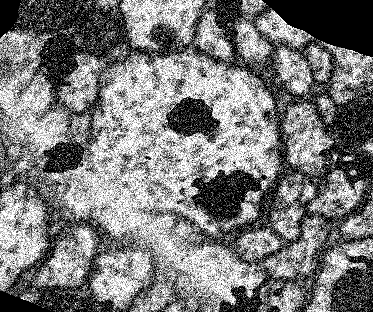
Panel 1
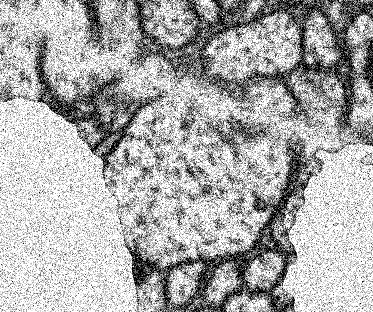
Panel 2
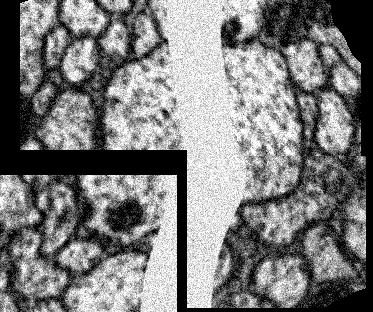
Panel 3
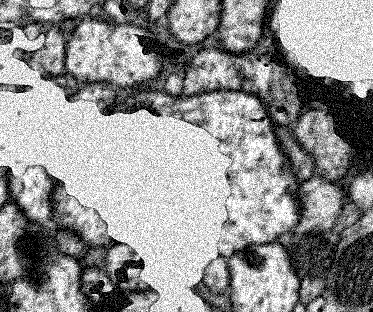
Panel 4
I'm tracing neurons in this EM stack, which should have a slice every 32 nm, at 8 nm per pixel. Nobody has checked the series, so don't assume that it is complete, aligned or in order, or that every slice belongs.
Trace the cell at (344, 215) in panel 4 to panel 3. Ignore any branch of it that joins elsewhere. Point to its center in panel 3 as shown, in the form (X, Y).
(329, 57)

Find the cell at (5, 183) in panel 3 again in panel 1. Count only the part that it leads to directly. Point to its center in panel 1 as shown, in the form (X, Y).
(341, 193)

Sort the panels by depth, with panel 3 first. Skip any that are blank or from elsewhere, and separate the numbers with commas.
3, 1, 4, 2

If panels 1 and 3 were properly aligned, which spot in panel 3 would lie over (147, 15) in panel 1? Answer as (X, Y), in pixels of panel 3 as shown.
(243, 8)

